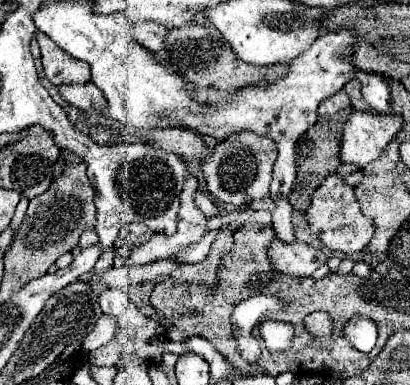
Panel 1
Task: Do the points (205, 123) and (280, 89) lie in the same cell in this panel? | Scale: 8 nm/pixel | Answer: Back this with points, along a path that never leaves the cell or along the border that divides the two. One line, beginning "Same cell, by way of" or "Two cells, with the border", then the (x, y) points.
Same cell, by way of (245, 107)

